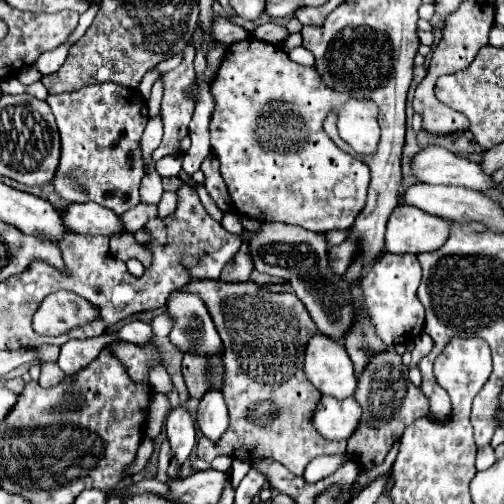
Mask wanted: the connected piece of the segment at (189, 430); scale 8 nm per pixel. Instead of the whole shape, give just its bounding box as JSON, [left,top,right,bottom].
[166,408,196,464]

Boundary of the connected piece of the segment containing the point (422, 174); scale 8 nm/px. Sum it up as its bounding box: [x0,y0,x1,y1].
[410,146,496,190]

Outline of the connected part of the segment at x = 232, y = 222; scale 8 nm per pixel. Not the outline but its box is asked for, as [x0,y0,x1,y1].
[222,212,244,236]

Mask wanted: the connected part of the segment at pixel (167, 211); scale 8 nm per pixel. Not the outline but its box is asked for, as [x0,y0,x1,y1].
[158,192,176,216]

